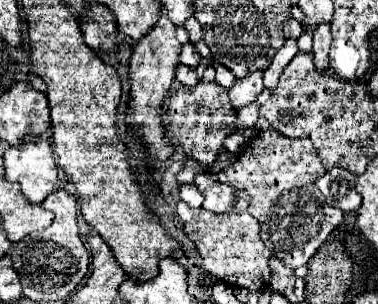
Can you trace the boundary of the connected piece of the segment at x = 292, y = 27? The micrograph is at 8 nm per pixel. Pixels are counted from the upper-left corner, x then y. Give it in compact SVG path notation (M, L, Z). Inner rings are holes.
M288 18L288 20L284 22L284 36L298 40L298 38L302 36L302 26L300 26L300 22L294 20L294 18Z

